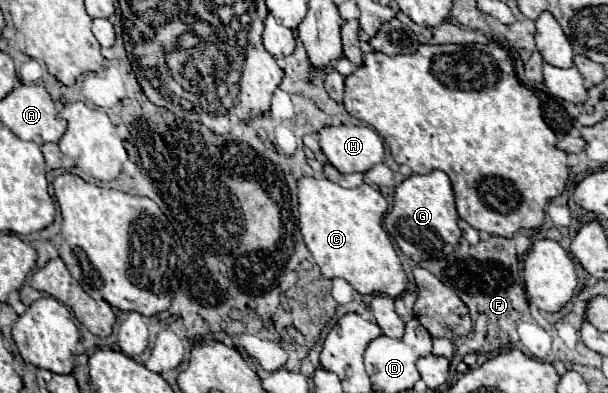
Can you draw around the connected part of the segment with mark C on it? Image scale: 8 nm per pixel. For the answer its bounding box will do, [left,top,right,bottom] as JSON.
[297,177,409,297]

